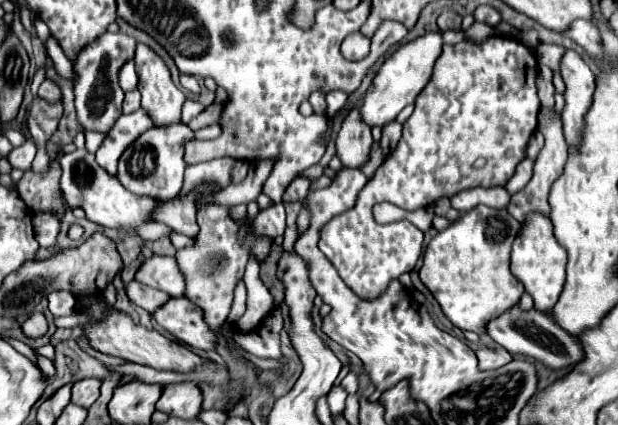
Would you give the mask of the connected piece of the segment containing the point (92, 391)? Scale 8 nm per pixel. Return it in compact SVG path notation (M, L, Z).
M95 377L81 379L81 381L73 383L73 399L71 399L71 403L89 409L99 397L99 387L101 387L101 379L95 379Z

